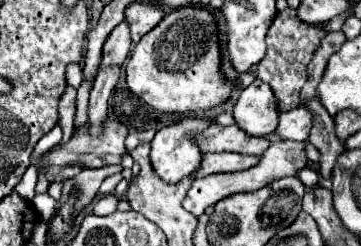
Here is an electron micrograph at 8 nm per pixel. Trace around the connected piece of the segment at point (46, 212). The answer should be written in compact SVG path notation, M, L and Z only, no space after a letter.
M48 192L36 194L34 200L32 200L32 206L36 208L36 212L40 212L40 218L42 218L42 220L48 220L48 216L52 216L56 204L58 204L58 202L56 202Z

